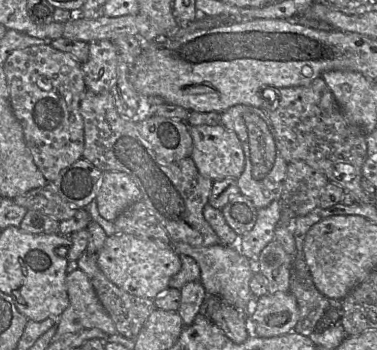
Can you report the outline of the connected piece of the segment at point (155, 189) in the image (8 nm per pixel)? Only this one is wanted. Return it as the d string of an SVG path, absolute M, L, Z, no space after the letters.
M87 89L80 102L80 113L84 123L82 157L85 160L103 172L118 171L128 174L141 189L142 200L147 208L172 240L194 247L221 244L203 213L214 181L200 173L191 157L173 163L159 158L141 137L136 121L118 113L111 91L94 93Z

